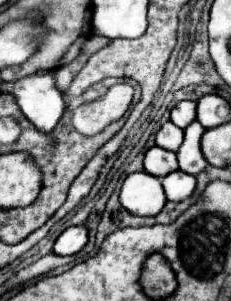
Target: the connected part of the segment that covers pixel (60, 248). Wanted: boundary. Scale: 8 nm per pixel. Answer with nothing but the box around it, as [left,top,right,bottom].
[53,226,87,256]

